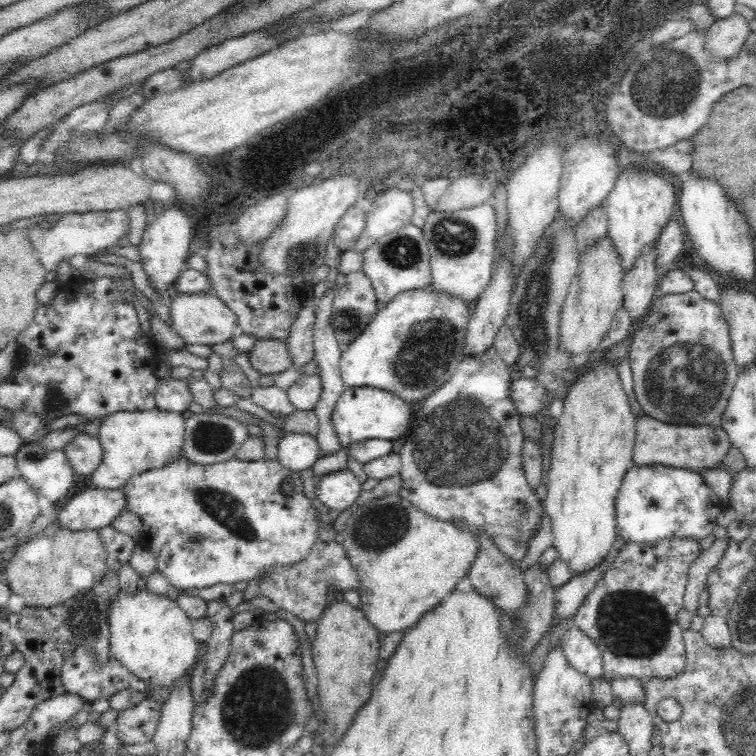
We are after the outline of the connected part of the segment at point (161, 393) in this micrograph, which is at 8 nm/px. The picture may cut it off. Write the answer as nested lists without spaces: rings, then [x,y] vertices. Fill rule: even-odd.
[[[159,380],[154,392],[156,408],[163,411],[181,413],[193,401],[185,380]]]

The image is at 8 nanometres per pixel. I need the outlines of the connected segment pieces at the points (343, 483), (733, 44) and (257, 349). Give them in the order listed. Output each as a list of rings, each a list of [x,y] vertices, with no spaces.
[[[349,469],[336,470],[316,477],[314,496],[330,510],[344,514],[354,502],[364,498],[360,490],[360,480]]]
[[[732,12],[728,18],[720,18],[710,27],[705,44],[715,58],[734,58],[752,32],[746,16]]]
[[[259,338],[247,352],[253,368],[262,374],[276,374],[292,367],[287,341]]]

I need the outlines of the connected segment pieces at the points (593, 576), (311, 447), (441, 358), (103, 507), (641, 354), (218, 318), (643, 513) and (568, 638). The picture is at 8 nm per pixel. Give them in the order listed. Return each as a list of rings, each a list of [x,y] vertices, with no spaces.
[[[616,551],[608,552],[608,554],[604,557],[602,562],[595,564],[592,568],[589,568],[587,571],[574,573],[562,586],[556,587],[556,605],[555,605],[555,614],[554,618],[558,618],[559,623],[563,621],[563,619],[568,617],[573,617],[580,606],[580,602],[582,599],[593,589],[593,586],[598,582],[598,579],[608,570],[608,566],[614,562],[614,558],[616,556]]]
[[[284,431],[277,442],[278,460],[293,472],[303,472],[321,454],[317,437],[294,431]]]
[[[428,288],[396,295],[341,351],[342,384],[379,388],[408,403],[426,398],[454,374],[464,356],[471,310],[470,304]]]
[[[87,488],[70,495],[68,504],[58,510],[54,524],[72,532],[98,530],[110,525],[126,507],[121,489]]]
[[[694,290],[656,295],[642,326],[629,342],[629,362],[635,401],[644,415],[676,426],[720,426],[731,392],[737,381],[738,363],[734,359],[730,327],[721,306]]]
[[[177,292],[170,298],[168,314],[171,328],[179,334],[188,344],[205,344],[212,346],[220,344],[237,333],[235,326],[237,318],[216,295],[206,292],[184,293]]]
[[[634,463],[631,468],[628,468],[628,472],[624,474],[620,491],[618,491],[618,495],[616,496],[616,504],[614,504],[614,509],[616,509],[616,535],[623,538],[626,541],[626,544],[654,545],[662,540],[672,538],[690,538],[692,540],[700,541],[712,535],[712,531],[717,526],[717,518],[726,506],[727,505],[723,503],[723,500],[704,483],[704,480],[700,477],[698,472],[694,472],[691,469],[668,467],[668,465],[663,464],[638,466]]]
[[[578,625],[566,629],[560,640],[564,655],[572,667],[591,679],[604,677],[602,651],[596,641],[585,635]]]

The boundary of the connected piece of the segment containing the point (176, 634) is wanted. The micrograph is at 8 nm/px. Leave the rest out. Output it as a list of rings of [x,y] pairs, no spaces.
[[[136,587],[133,591],[126,591],[126,589],[120,588],[116,592],[115,597],[112,597],[107,601],[108,605],[108,628],[109,628],[109,648],[111,656],[116,657],[120,662],[124,663],[124,666],[128,667],[134,675],[152,683],[154,688],[158,685],[171,686],[171,682],[176,680],[180,675],[183,675],[186,671],[190,671],[194,664],[194,658],[196,658],[196,651],[199,646],[198,640],[193,635],[193,620],[190,619],[180,608],[175,600],[168,595],[154,593],[149,589]]]

